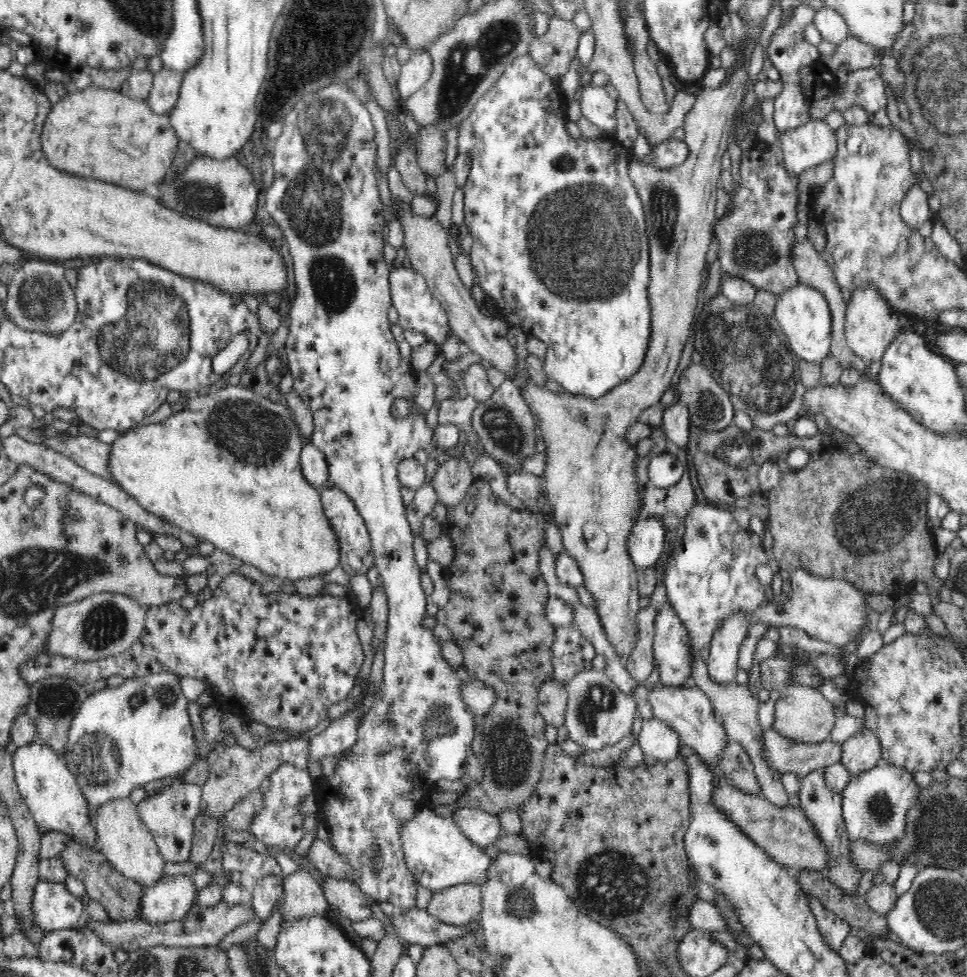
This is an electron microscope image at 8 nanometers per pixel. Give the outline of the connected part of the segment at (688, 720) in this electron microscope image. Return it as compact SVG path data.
M659 682L659 686L648 691L647 700L652 706L653 716L671 727L680 736L681 742L692 747L704 763L712 768L718 764L728 738L723 724L716 719L712 703L704 691L692 685L672 688L671 685Z

